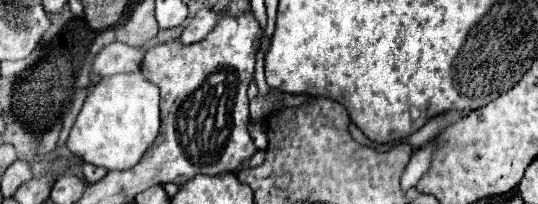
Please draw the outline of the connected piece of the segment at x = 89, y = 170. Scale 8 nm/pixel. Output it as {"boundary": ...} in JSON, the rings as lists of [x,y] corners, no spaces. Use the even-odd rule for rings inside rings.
{"boundary":[[[83,164],[83,174],[89,182],[99,182],[101,178],[107,176],[107,170],[99,168],[99,166],[93,166],[93,164]]]}

